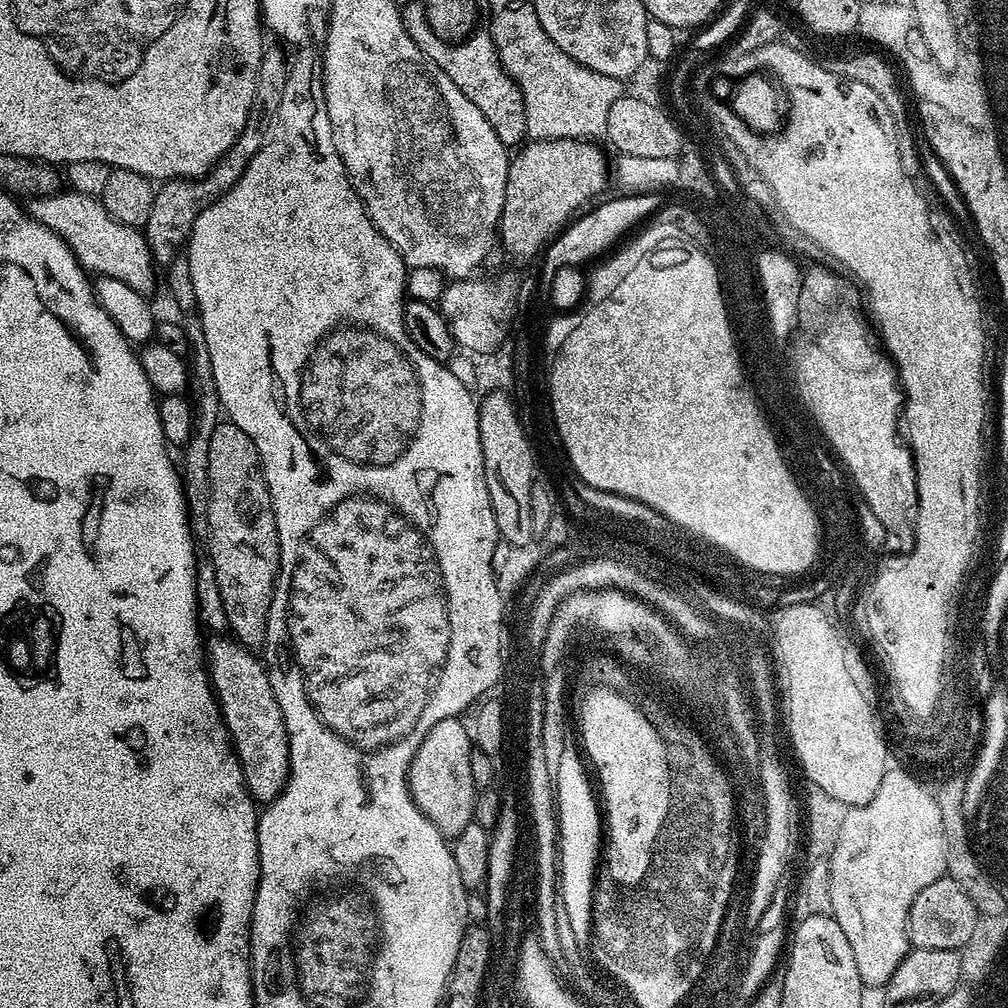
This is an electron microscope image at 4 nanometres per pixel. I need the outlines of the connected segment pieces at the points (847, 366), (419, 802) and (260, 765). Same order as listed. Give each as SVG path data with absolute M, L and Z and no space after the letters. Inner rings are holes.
M812 268L804 272L802 290L794 313L796 332L794 347L790 352L791 365L803 407L810 413L815 427L820 429L829 449L842 461L852 483L856 485L860 499L868 507L871 518L880 523L888 539L887 551L905 554L916 546L916 519L920 503L912 449L902 439L904 393L896 365L892 363L891 356L866 315L861 289L855 283L852 284L847 284L838 273L828 268Z
M459 719L443 720L438 726L431 728L426 738L420 740L416 747L414 758L408 763L408 793L412 800L438 826L438 830L445 838L455 838L466 826L473 821L472 808L475 806L478 789L474 778L470 774L470 758L474 751L474 740L469 729L460 725Z
M228 634L217 635L206 644L206 667L212 691L220 704L220 716L232 738L232 747L240 759L246 790L257 805L267 806L284 791L290 770L290 742L286 722L268 681L267 667L253 649L245 648Z

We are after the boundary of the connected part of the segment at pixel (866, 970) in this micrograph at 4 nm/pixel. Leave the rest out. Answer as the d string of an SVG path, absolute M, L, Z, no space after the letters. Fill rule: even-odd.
M890 766L882 778L882 786L878 786L878 794L870 798L870 802L858 804L847 809L841 822L841 828L834 832L836 845L832 848L832 856L827 857L828 869L830 870L830 902L832 906L831 916L842 926L842 934L846 934L850 942L850 950L854 950L854 962L858 966L858 974L862 978L865 986L884 986L888 979L898 970L898 966L903 962L905 956L910 951L908 943L908 915L910 906L914 898L918 898L918 890L926 890L930 882L934 882L938 877L945 875L948 870L948 833L944 831L944 819L940 804L936 801L935 795L931 791L927 792L904 766Z

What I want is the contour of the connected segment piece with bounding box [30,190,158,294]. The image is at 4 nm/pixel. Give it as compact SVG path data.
M71 190L60 191L41 195L41 200L30 205L33 220L42 222L42 226L61 236L71 246L76 260L89 273L118 278L118 282L126 282L126 286L133 290L151 294L156 288L158 268L152 259L148 237L143 231L118 222L97 197Z

